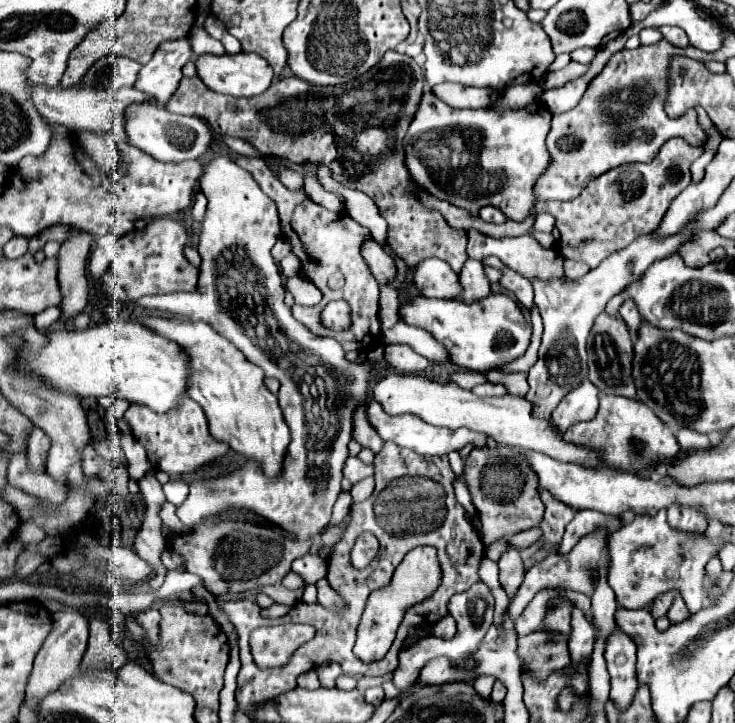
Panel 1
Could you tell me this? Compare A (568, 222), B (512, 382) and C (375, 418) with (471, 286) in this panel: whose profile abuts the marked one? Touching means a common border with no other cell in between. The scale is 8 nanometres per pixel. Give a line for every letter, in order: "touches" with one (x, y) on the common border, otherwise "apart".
A: apart
B: apart
C: apart

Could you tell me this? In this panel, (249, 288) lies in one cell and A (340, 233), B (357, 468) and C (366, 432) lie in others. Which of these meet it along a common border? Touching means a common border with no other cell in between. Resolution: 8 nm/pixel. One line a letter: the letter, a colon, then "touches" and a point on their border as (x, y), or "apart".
A: touches (254, 178)
B: touches (342, 467)
C: touches (352, 417)

